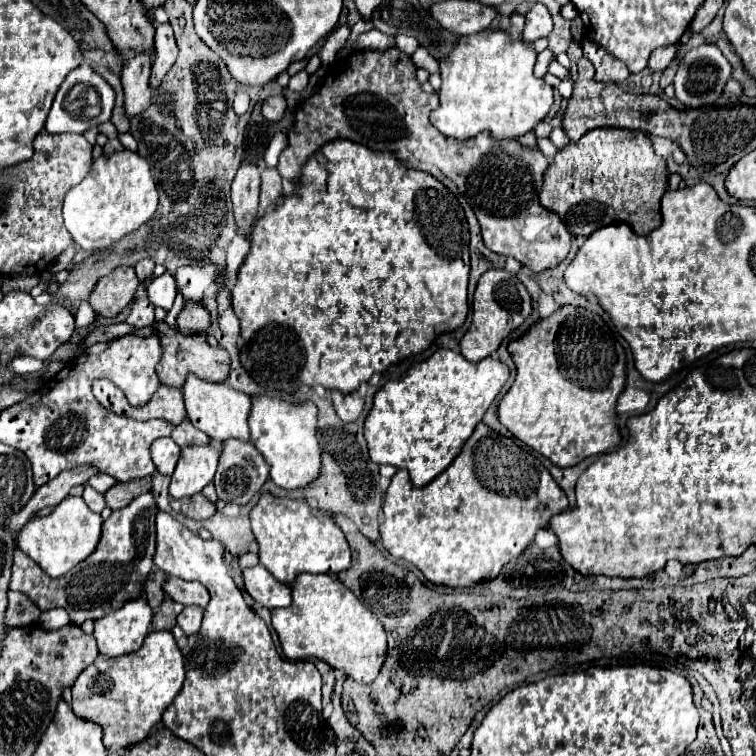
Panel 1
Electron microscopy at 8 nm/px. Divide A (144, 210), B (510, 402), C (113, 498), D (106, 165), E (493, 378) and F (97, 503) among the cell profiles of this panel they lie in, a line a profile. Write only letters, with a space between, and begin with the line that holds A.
A D
B
C
E
F

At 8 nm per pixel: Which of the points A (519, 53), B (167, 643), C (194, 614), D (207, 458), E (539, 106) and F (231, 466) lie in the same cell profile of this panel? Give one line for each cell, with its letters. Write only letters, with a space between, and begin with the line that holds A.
A E
B
C
D
F

